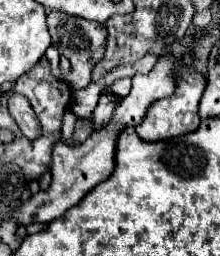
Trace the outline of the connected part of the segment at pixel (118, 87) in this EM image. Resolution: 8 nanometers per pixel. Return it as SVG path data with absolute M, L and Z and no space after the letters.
M125 77L119 79L110 86L104 87L101 92L101 95L104 95L107 92L112 91L115 94L120 95L121 98L124 98L129 94L131 90L131 84L132 84L131 81L132 81L131 77Z

